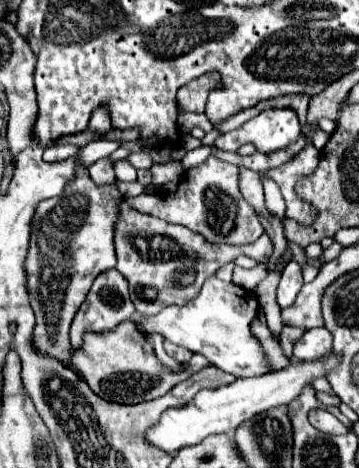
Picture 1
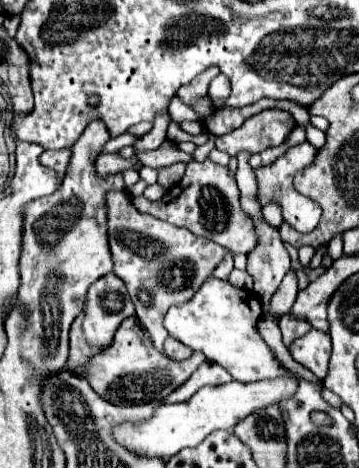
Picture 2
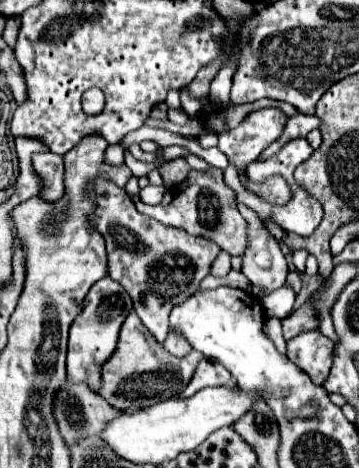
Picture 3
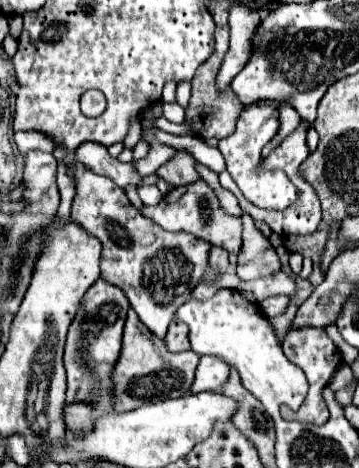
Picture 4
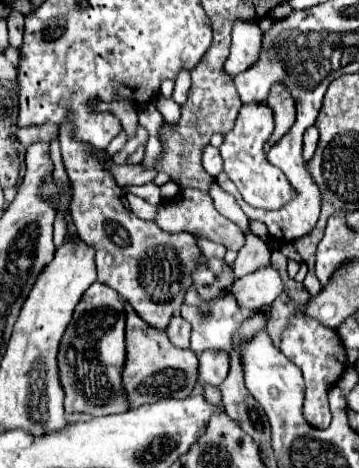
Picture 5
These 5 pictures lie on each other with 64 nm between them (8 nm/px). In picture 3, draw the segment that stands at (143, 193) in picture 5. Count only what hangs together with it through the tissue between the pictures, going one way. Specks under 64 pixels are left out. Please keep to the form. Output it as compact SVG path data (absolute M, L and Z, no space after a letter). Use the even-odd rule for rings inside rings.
M146 186L140 190L140 200L144 200L144 204L158 204L164 192L166 192L164 186Z

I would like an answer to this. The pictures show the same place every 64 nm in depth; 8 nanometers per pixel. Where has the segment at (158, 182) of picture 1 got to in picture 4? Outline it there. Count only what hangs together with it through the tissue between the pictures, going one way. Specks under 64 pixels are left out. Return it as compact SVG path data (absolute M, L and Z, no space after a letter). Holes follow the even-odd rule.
M186 150L176 152L174 158L170 158L164 166L160 166L158 176L174 186L192 184L192 180L200 180L202 176L196 170L196 160Z

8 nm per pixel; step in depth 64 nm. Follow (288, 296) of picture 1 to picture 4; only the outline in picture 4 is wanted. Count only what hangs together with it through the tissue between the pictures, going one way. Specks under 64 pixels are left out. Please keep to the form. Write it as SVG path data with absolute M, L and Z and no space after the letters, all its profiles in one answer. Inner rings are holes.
M274 296L264 300L264 315L270 319L272 316L282 314L288 308L288 302L290 302L288 296Z

